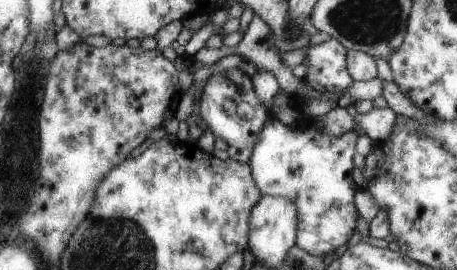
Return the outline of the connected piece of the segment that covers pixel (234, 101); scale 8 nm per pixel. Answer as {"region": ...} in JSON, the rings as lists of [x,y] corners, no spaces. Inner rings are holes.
{"region":[[[230,68],[216,72],[207,79],[200,99],[200,117],[216,138],[228,142],[228,149],[223,156],[249,163],[259,131],[270,117],[270,109],[257,98],[251,76],[241,69]]]}

